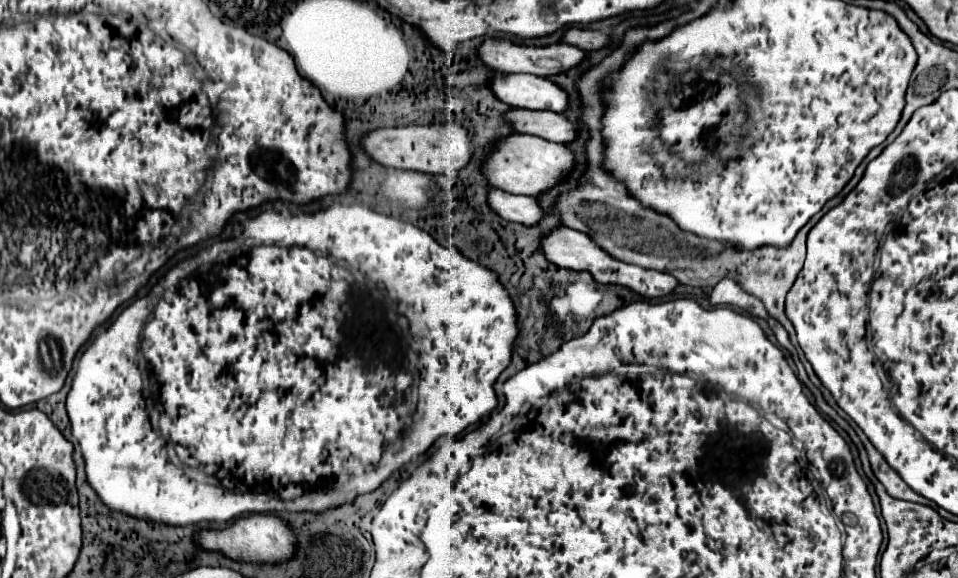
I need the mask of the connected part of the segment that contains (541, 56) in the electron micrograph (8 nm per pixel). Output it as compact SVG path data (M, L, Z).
M486 39L480 47L480 59L494 71L500 73L532 73L532 75L542 75L542 77L554 77L560 73L566 73L574 67L578 67L588 53L568 45L568 43L558 43L558 45L548 45L548 47L532 47L532 45L514 45L506 39Z

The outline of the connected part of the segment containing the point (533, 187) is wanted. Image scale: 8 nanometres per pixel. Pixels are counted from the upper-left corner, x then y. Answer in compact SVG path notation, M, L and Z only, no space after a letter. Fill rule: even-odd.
M510 135L502 139L498 147L488 153L488 161L484 165L486 179L492 183L492 187L528 197L538 197L558 183L564 183L574 169L576 157L566 145L556 145L532 135Z

